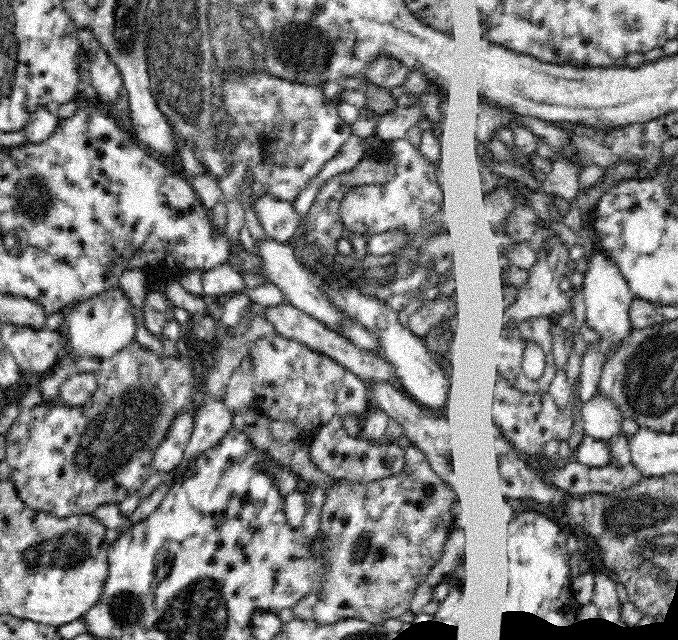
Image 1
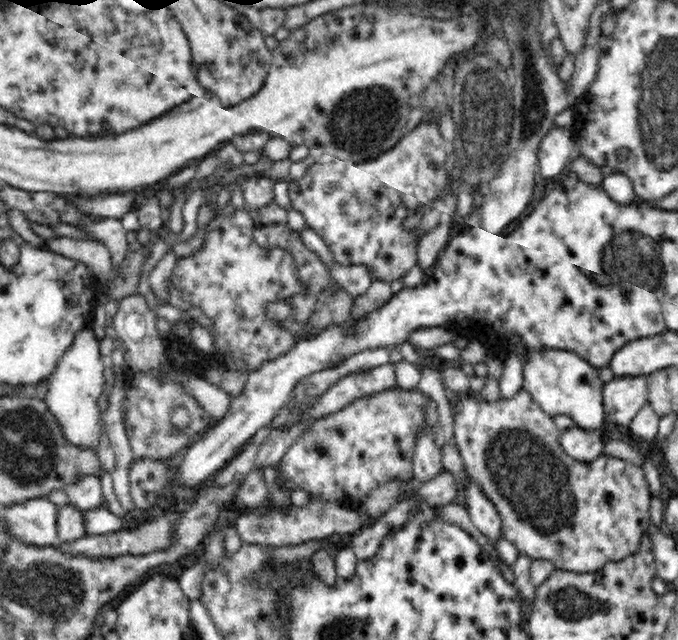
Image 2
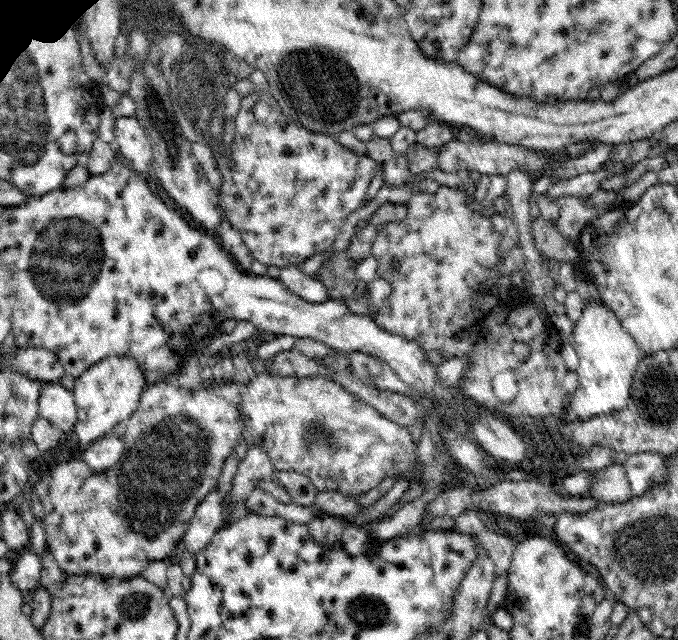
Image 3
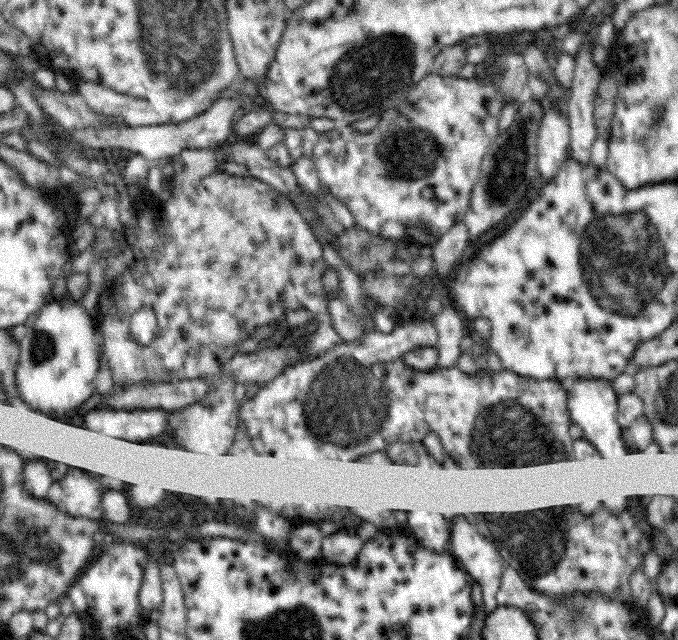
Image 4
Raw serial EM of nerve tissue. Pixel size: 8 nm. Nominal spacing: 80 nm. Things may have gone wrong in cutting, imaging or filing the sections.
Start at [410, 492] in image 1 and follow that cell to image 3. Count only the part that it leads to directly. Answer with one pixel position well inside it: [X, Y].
[469, 604]

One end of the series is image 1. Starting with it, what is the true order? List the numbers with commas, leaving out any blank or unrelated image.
1, 2, 3, 4

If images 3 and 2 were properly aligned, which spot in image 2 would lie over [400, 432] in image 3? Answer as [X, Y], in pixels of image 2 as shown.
[286, 456]

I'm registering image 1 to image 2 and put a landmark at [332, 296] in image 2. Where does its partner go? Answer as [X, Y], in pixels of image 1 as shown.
[308, 236]

